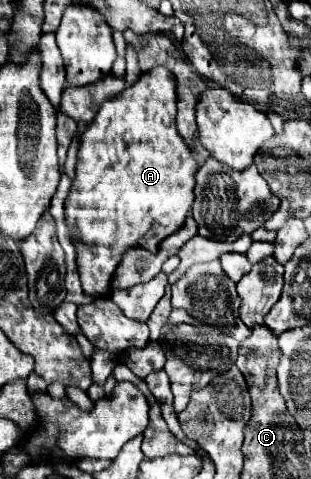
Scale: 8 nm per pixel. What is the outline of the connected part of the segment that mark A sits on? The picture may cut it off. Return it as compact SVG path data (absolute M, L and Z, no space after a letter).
M156 67L150 73L144 73L134 85L126 87L116 99L102 103L96 119L88 123L80 135L76 179L72 181L70 195L64 203L64 215L70 223L74 241L88 247L88 251L78 251L76 255L78 275L86 295L100 297L110 291L110 279L128 249L142 247L146 251L158 251L160 241L184 225L194 203L196 161L194 153L180 141L174 117L176 81L164 67Z

